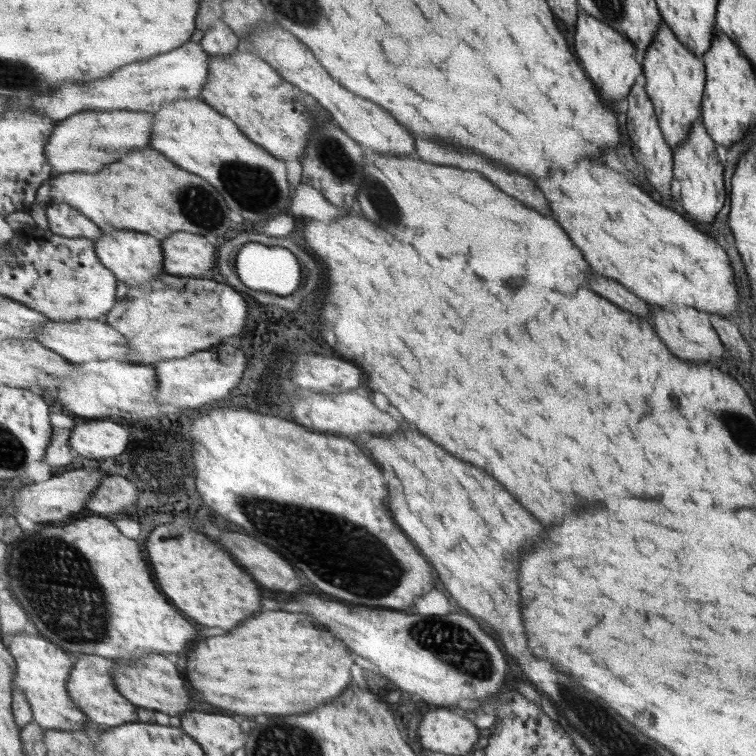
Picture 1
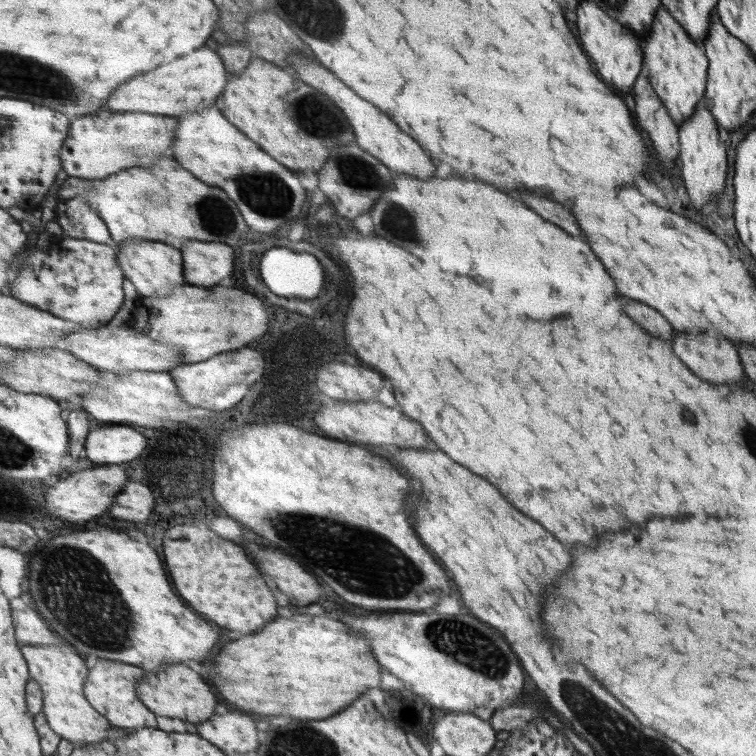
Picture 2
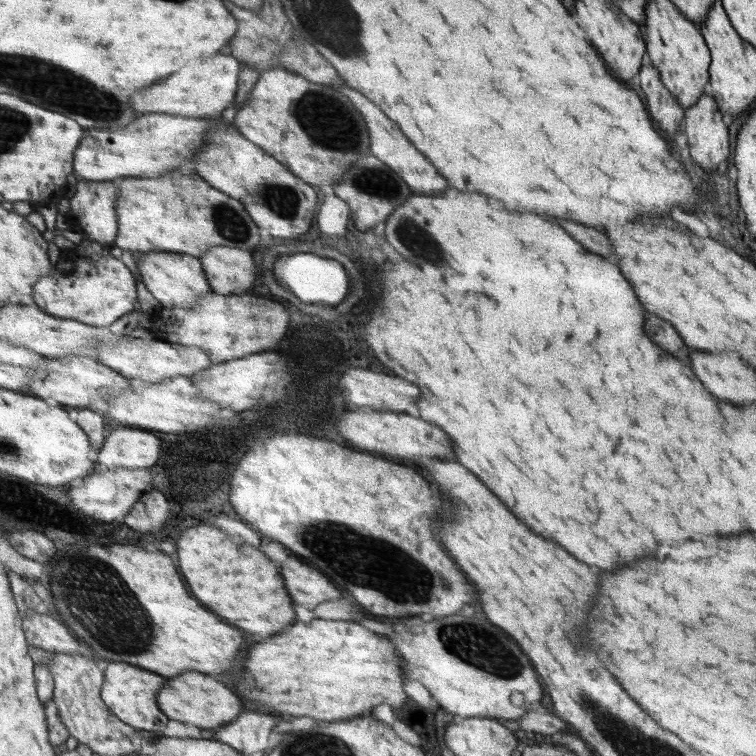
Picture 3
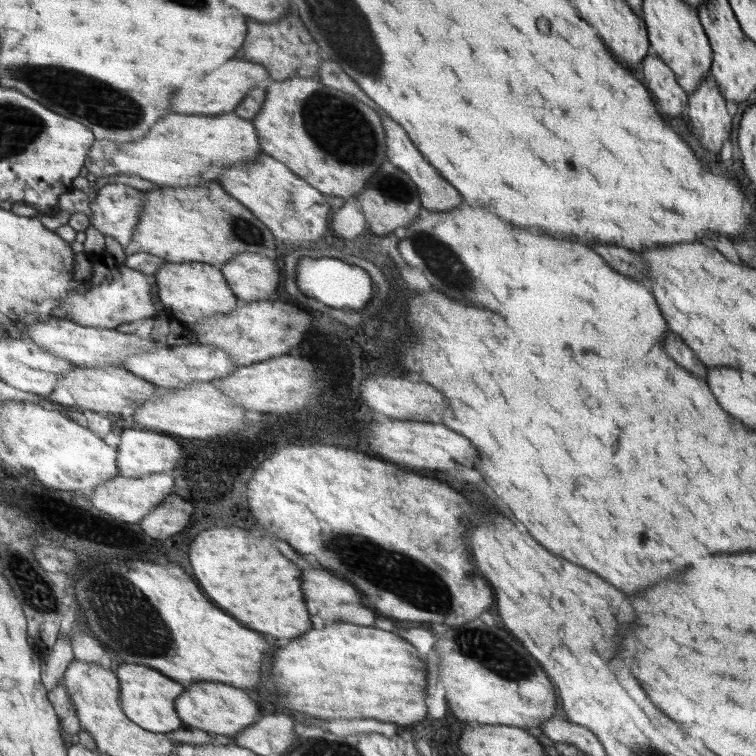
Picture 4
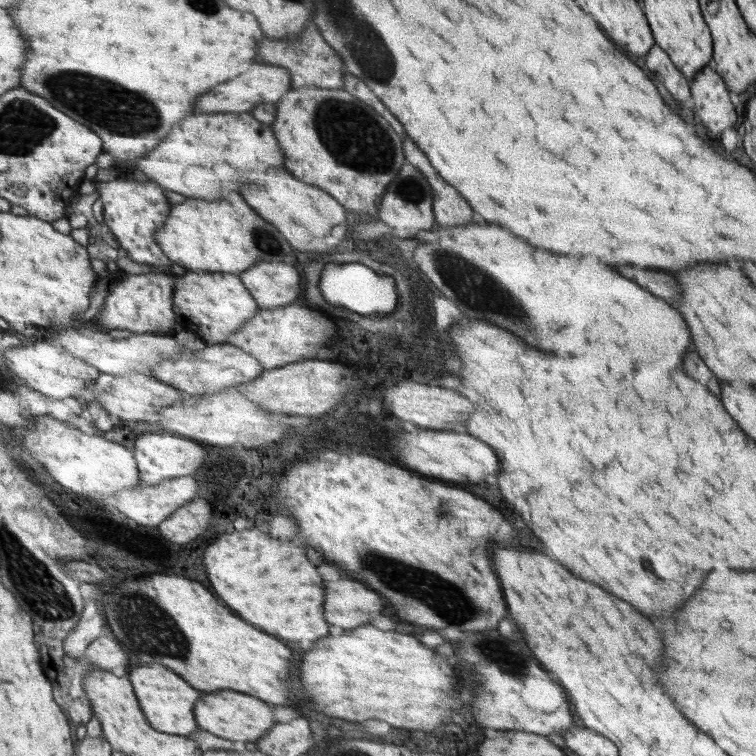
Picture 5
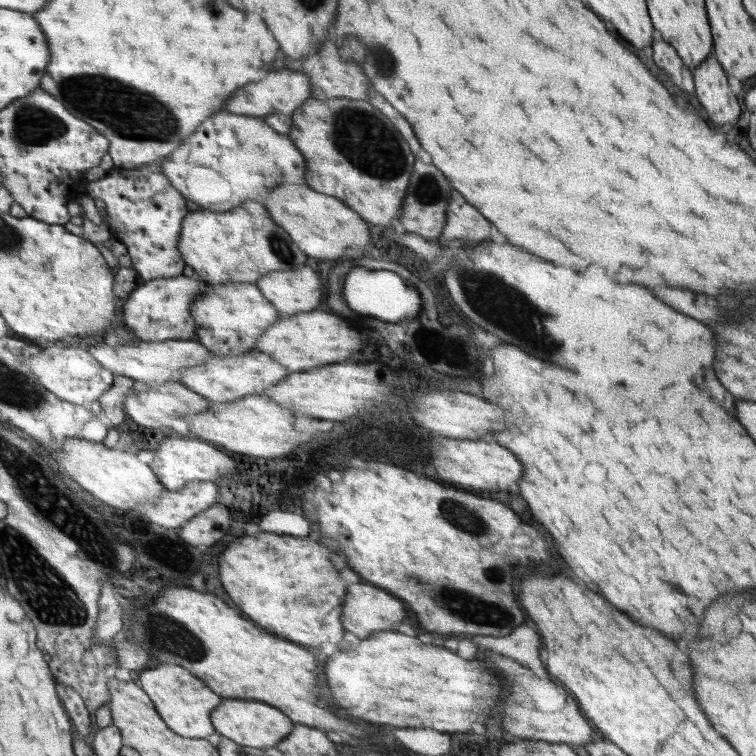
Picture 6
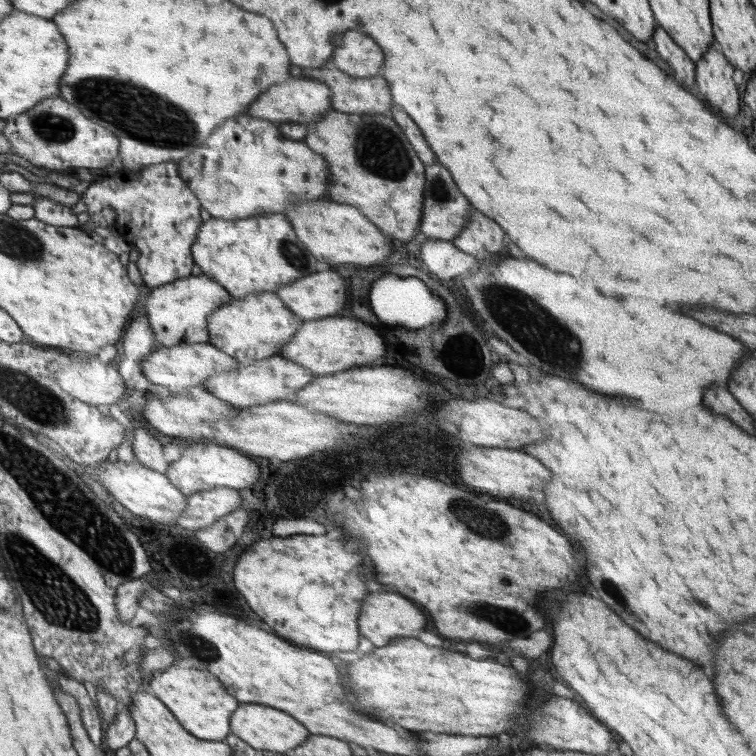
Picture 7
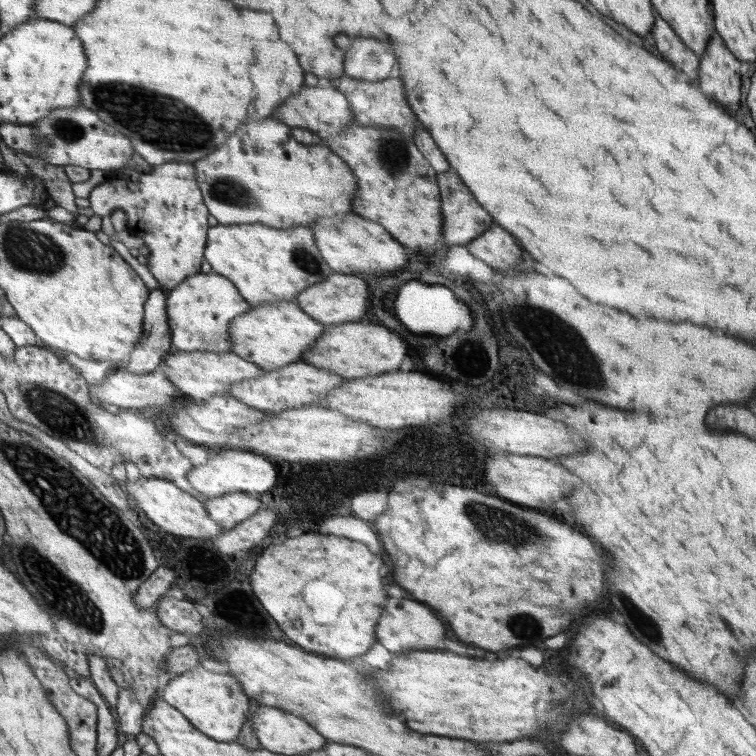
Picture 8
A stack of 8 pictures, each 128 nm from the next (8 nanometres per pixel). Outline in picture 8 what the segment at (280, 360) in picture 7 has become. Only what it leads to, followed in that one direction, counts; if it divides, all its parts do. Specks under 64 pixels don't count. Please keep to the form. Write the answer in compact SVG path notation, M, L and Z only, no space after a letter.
M303 360L298 363L290 363L290 366L265 371L266 374L260 375L256 379L246 379L244 383L233 384L228 396L264 413L275 413L322 402L334 387L342 386L342 382L348 381L345 377L338 376L337 373L316 368L314 365L306 364Z

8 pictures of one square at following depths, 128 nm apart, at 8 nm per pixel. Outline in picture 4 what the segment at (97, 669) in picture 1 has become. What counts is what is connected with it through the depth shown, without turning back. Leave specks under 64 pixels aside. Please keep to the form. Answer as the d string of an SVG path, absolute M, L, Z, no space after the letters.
M121 663L116 668L116 674L121 680L121 704L126 716L141 725L142 729L148 729L154 733L169 733L184 725L177 712L178 695L186 691L185 685L174 681L172 677L152 667Z

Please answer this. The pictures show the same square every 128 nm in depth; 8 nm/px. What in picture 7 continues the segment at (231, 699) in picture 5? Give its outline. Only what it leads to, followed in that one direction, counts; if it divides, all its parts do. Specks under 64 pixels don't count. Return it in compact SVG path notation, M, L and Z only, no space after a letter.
M241 703L238 710L234 711L230 728L240 741L246 742L256 751L272 751L274 753L291 753L294 749L301 747L309 739L309 736L312 736L301 721L282 709L254 703Z

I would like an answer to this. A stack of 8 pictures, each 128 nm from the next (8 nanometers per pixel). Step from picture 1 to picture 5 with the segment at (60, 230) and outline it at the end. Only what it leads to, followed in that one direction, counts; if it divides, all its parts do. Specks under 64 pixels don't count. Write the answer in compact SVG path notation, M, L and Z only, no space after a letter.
M118 178L107 182L95 181L95 186L96 192L99 193L99 199L102 201L103 217L106 226L114 234L121 248L128 251L128 257L135 263L143 263L154 267L165 267L164 273L171 274L169 272L169 265L173 264L173 262L165 256L164 250L160 248L161 245L157 242L158 230L166 226L166 222L169 222L169 216L173 212L173 206L163 193L164 188L149 179L139 182L134 179L122 180Z

